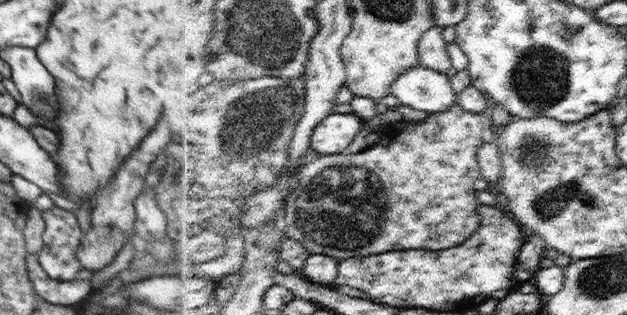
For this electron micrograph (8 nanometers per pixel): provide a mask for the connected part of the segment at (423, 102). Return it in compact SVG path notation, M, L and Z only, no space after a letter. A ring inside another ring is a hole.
M426 64L404 71L392 90L402 105L430 114L450 111L459 102L453 78Z

